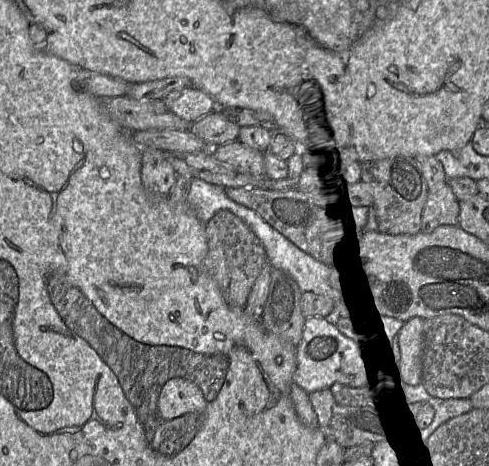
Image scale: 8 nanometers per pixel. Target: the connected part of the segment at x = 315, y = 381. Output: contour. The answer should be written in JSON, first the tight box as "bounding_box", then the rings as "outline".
{"bounding_box":[293,316,376,393],"outline":[[[318,316],[305,320],[303,338],[296,347],[296,362],[293,383],[308,393],[331,388],[334,383],[362,387],[376,372],[376,365],[363,355],[353,340],[344,336],[336,325],[325,317]]]}

